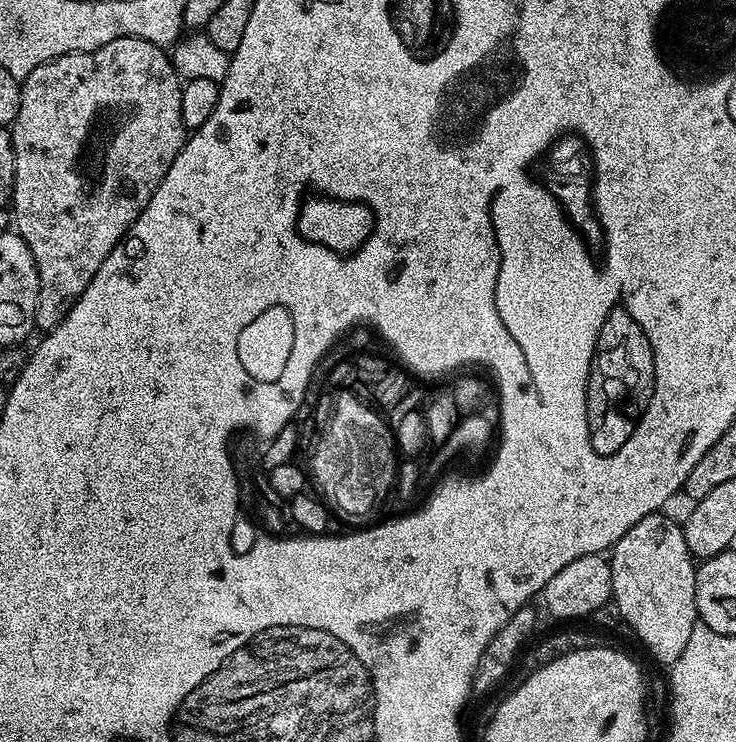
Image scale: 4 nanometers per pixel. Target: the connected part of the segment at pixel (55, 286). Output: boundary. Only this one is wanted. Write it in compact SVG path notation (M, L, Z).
M133 36L114 38L114 42L106 42L106 46L93 52L71 52L65 56L47 60L42 66L30 70L30 74L20 86L18 118L10 125L10 131L14 146L14 182L12 183L10 212L14 217L15 231L26 242L38 270L40 305L36 308L36 328L51 330L64 321L66 314L82 294L82 290L90 286L94 274L98 274L102 262L106 262L110 250L114 250L118 241L123 236L127 236L138 214L142 214L154 190L158 190L162 178L166 178L166 170L174 166L174 158L178 158L186 139L186 129L182 122L182 81L172 65L169 53L161 45L151 44Z

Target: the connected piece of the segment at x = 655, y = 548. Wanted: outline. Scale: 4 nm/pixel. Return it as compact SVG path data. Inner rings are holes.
M657 510L651 512L646 518L642 518L642 522L638 522L634 526L630 526L630 530L626 530L626 534L622 534L622 538L615 546L610 549L610 563L612 565L612 600L616 608L620 611L620 616L626 623L632 627L632 632L648 647L648 652L664 666L670 666L678 658L682 658L682 650L686 650L686 642L690 638L690 630L694 630L694 626L698 623L698 613L696 611L696 570L697 561L692 555L692 551L688 548L688 543L684 537L684 529L678 523L675 524L668 516L663 516L663 511Z

